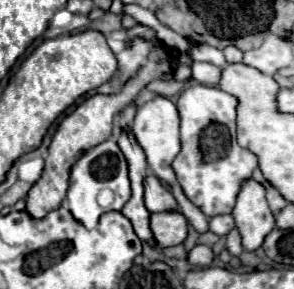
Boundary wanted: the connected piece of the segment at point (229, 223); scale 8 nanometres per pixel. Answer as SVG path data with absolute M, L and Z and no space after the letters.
M217 215L217 217L209 219L209 229L215 235L227 235L233 227L235 227L235 221L231 215Z

